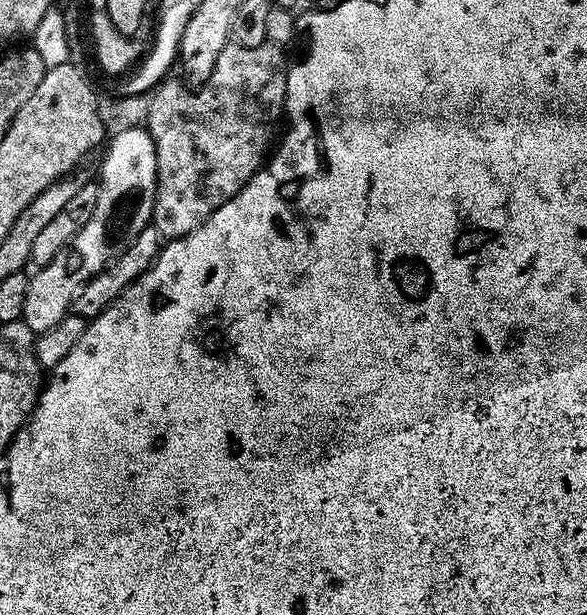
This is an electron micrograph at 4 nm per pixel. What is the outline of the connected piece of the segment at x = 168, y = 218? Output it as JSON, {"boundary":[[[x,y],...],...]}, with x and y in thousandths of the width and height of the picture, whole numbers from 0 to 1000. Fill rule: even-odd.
{"boundary":[[[458,68],[438,76],[414,76],[404,70],[395,70],[382,76],[378,86],[371,86],[371,99],[365,99],[365,119],[358,119],[358,125],[332,151],[315,145],[312,140],[307,143],[300,135],[288,135],[288,132],[273,135],[257,150],[256,159],[259,158],[259,163],[252,167],[252,200],[249,198],[249,211],[256,216],[256,223],[262,229],[262,242],[266,244],[266,319],[262,320],[262,340],[259,341],[259,361],[256,367],[269,372],[274,390],[302,389],[317,379],[330,379],[330,372],[337,372],[337,366],[344,366],[344,359],[351,359],[351,353],[358,353],[358,346],[365,346],[365,340],[371,340],[380,330],[392,327],[392,320],[405,315],[422,299],[426,288],[433,288],[438,278],[450,270],[460,247],[465,244],[467,228],[472,224],[470,198],[475,193],[479,198],[484,159],[487,158],[491,102],[477,83],[482,81],[472,72]]]}

